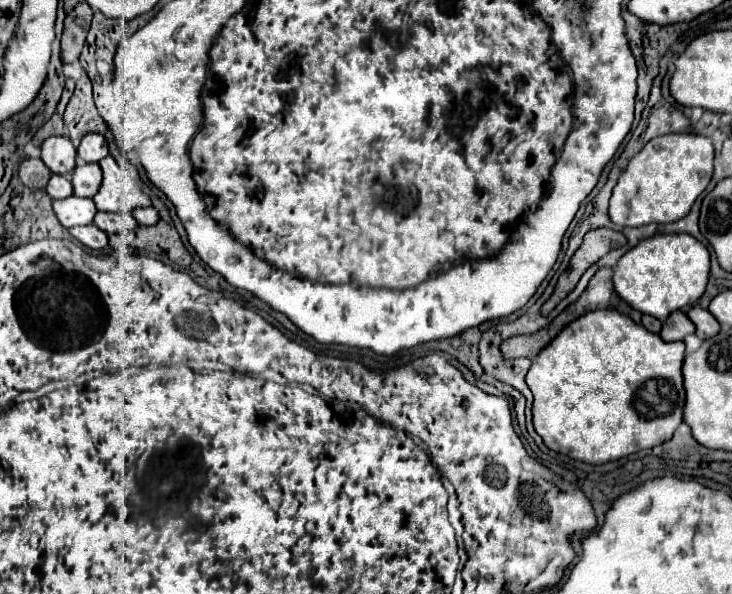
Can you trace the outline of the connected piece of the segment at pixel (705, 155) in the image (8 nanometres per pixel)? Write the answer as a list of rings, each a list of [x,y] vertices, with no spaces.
[[[666,134],[660,138],[650,140],[628,164],[628,168],[622,172],[618,178],[618,184],[614,186],[608,214],[614,224],[618,226],[644,226],[644,224],[668,224],[684,218],[694,200],[704,192],[712,178],[712,158],[714,158],[714,148],[712,142],[706,136],[700,134]]]

